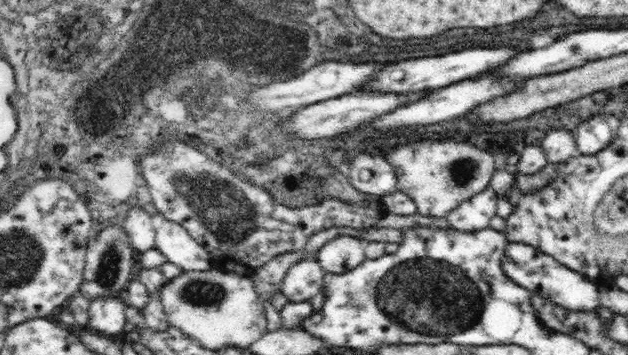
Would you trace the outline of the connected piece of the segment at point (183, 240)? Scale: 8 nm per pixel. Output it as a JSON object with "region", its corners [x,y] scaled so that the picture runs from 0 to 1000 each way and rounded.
{"region":[[[245,606],[245,693],[268,738],[290,763],[328,763],[339,758],[336,721],[303,656],[280,625],[264,620],[258,606]]]}

